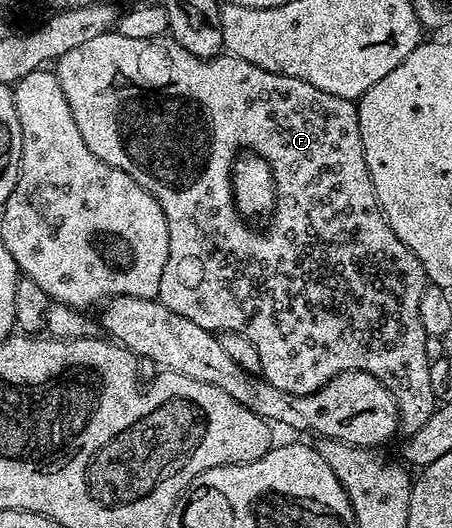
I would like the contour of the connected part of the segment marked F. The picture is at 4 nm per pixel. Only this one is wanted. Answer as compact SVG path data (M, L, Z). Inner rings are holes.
M117 31L96 35L80 47L64 51L64 55L56 62L56 72L64 97L68 99L72 119L76 119L80 135L84 135L84 143L88 143L88 151L92 151L96 159L136 179L136 183L140 183L140 187L144 187L144 191L148 191L154 196L156 203L160 203L168 219L168 263L164 263L164 275L160 275L160 291L157 295L157 300L164 307L176 311L176 315L184 315L184 319L192 319L192 323L200 323L200 327L205 329L244 334L252 347L260 351L261 376L280 391L308 395L324 387L324 383L328 383L336 375L349 369L359 369L380 379L380 383L384 383L384 387L388 387L388 391L398 400L400 425L403 430L406 429L407 434L414 433L428 423L428 419L434 414L436 402L432 395L431 361L425 350L427 335L420 323L420 297L424 295L428 284L426 272L420 259L416 259L416 255L412 255L412 251L408 251L408 247L400 243L396 231L392 231L376 199L376 191L372 187L364 159L358 106L354 101L332 95L328 91L320 91L320 87L312 87L312 83L264 71L239 57L197 57L184 51L184 47L180 47L166 35L152 39L128 39ZM241 149L263 157L274 176L276 204L267 233L249 229L246 226L249 225L247 218L234 206L234 188L230 175Z

